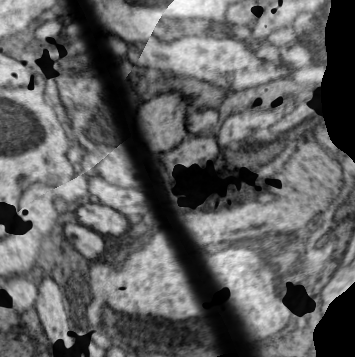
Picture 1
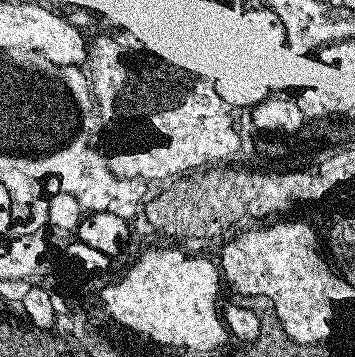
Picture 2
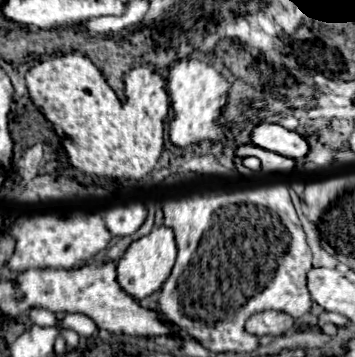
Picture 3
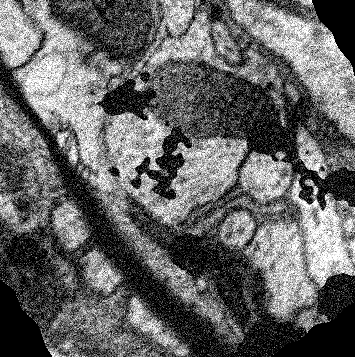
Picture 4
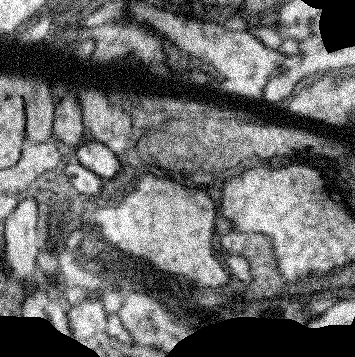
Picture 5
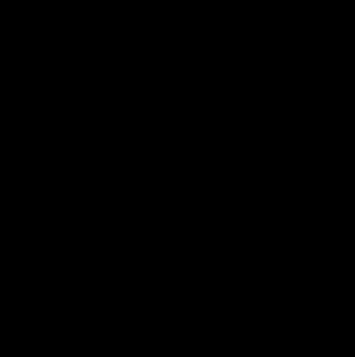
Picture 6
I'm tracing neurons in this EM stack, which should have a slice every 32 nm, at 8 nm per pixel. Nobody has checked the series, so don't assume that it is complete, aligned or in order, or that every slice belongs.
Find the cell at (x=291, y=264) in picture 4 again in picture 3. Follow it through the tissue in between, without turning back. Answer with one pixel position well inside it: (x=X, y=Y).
(x=65, y=242)

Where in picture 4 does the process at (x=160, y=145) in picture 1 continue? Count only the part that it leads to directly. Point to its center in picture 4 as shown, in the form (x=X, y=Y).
(x=267, y=174)

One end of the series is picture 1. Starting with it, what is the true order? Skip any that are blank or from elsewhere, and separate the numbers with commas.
1, 5, 2, 3, 4

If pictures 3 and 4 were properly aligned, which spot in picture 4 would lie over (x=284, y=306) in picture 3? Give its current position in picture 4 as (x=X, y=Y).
(x=207, y=40)

